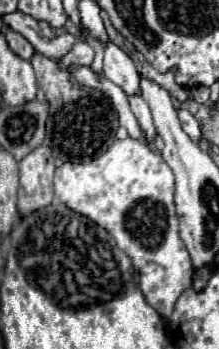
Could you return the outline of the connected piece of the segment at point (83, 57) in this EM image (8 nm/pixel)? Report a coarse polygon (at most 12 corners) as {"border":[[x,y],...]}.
{"border":[[85,41],[77,45],[59,61],[67,69],[75,65],[91,65],[93,49]]}

